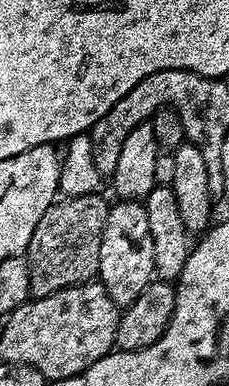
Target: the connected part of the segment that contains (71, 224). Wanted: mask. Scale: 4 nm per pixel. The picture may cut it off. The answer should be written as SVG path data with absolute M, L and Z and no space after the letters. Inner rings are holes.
M102 194L58 198L48 206L48 210L44 210L44 218L36 222L36 230L32 234L28 249L31 297L56 294L56 290L88 284L97 277L100 266L100 238L109 213L110 204Z

